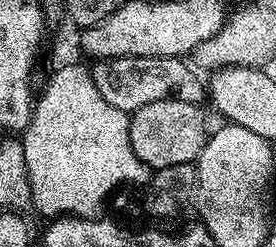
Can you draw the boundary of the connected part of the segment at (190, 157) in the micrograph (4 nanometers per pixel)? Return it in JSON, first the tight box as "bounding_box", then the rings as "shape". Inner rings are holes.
{"bounding_box":[130,101,208,169],"shape":[[[152,101],[144,109],[130,115],[130,144],[132,153],[151,169],[194,163],[208,138],[208,115],[197,103],[188,101]]]}

